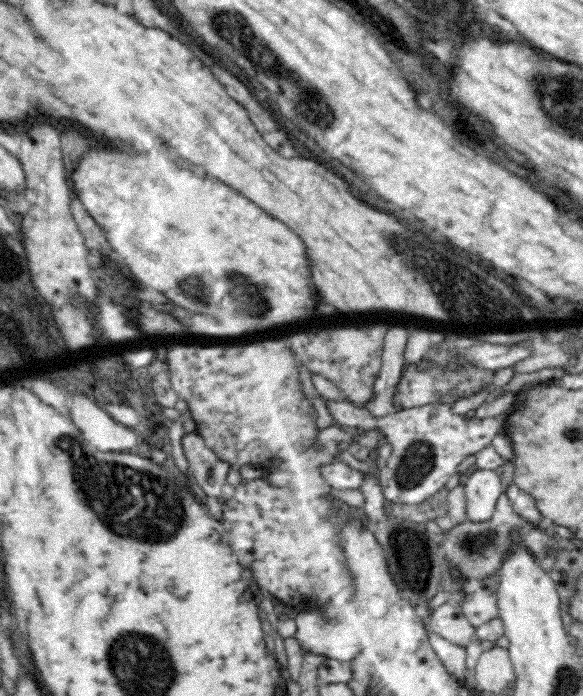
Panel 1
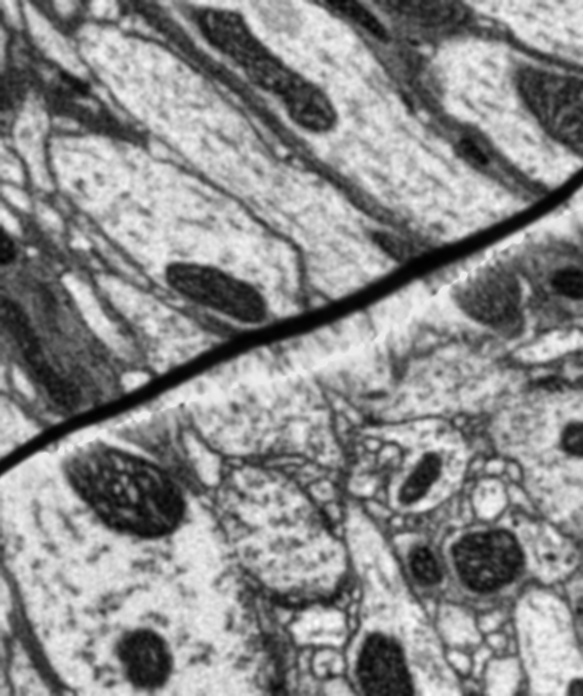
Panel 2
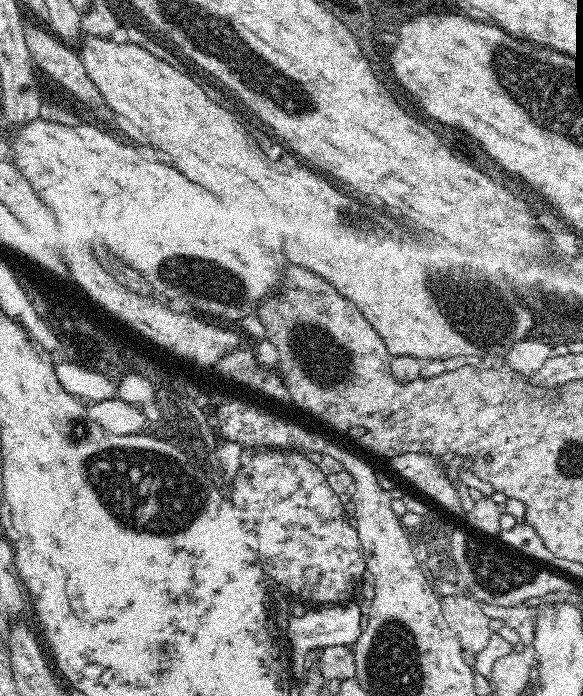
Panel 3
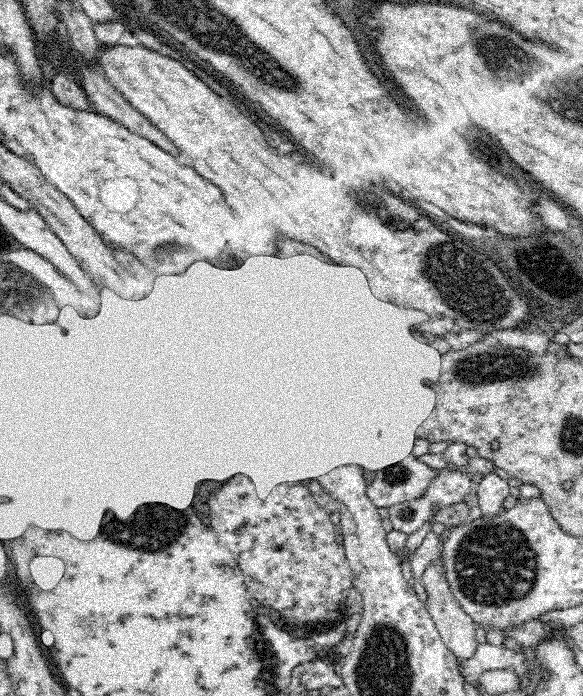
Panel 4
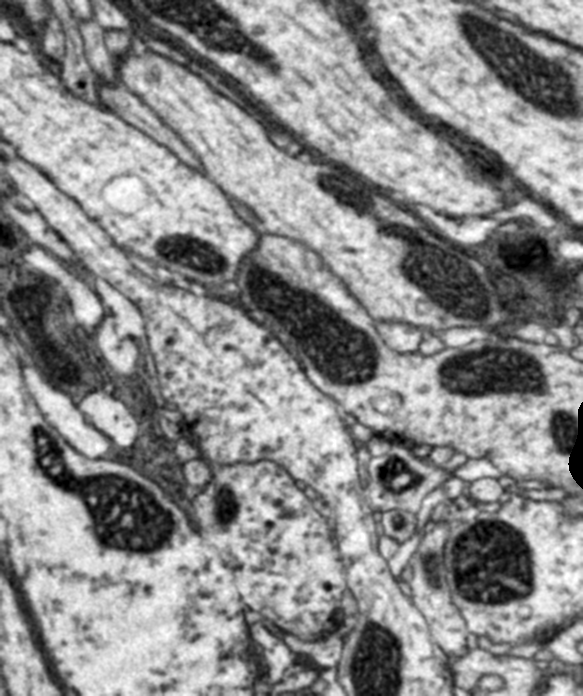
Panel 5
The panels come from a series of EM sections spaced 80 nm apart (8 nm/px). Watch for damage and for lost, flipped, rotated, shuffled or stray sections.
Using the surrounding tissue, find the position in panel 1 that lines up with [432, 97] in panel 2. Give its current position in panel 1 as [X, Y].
[430, 87]

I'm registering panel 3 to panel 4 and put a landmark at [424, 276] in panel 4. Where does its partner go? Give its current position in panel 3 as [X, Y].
[419, 289]

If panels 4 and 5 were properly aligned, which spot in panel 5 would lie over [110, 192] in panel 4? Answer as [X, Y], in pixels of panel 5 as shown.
[117, 190]

